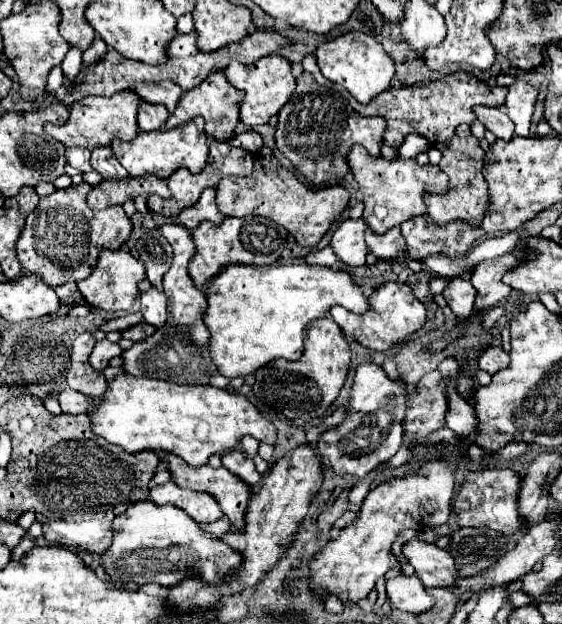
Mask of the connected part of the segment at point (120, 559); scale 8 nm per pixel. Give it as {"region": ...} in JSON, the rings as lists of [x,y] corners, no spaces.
{"region":[[[137,501],[125,513],[115,517],[113,543],[101,555],[101,565],[111,583],[157,583],[163,587],[177,585],[187,575],[197,573],[207,583],[221,583],[237,575],[241,569],[241,555],[229,545],[205,533],[189,515],[173,505],[155,505],[151,501]]]}

